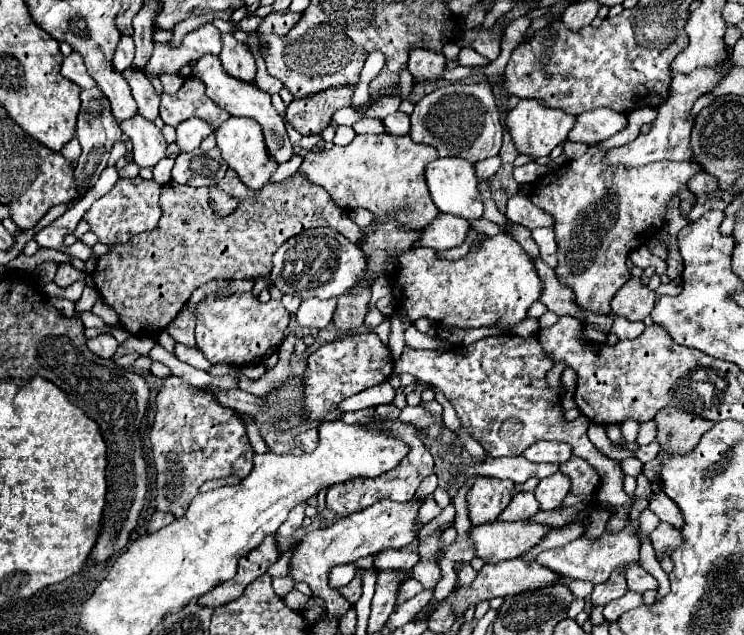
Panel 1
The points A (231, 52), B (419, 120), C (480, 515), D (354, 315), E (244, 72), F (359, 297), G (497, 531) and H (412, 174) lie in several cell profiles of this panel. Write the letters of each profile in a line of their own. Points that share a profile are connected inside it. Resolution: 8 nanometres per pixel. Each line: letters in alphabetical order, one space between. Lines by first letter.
A E
B
C
D F
G
H

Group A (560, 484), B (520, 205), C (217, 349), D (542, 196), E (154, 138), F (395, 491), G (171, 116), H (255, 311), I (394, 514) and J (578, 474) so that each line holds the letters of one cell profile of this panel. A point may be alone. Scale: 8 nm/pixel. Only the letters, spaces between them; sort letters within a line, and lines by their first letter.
A
B
C H
D
E
F
G
I
J

